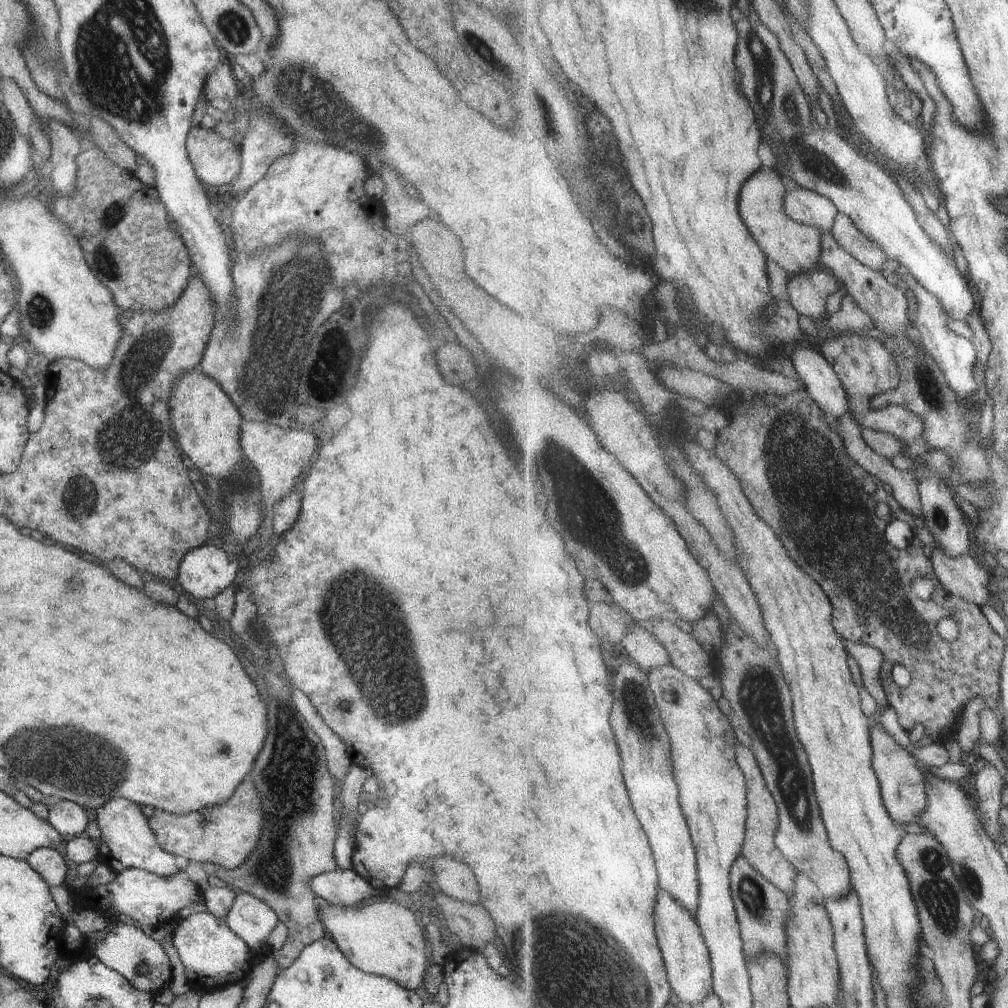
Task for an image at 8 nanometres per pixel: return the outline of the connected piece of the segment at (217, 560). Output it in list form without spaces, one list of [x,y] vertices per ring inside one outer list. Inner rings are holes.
[[[208,543],[184,555],[178,569],[178,582],[190,596],[212,600],[236,580],[239,559],[222,547]]]

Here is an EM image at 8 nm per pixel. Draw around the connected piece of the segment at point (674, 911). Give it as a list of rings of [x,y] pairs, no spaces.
[[[660,890],[660,908],[656,910],[656,922],[660,924],[660,946],[667,964],[669,978],[679,1000],[702,1002],[715,992],[715,974],[712,954],[702,932],[697,916],[694,916],[674,894]]]

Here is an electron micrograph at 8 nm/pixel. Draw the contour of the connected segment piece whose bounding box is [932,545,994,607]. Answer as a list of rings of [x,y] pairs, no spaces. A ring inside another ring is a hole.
[[[935,545],[934,548],[932,559],[935,569],[948,592],[981,607],[994,601],[991,575],[983,562],[969,553],[950,556],[942,546]]]

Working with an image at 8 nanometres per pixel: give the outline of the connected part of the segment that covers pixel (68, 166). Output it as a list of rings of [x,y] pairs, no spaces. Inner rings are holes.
[[[44,120],[43,128],[48,130],[50,143],[50,167],[47,174],[58,194],[70,196],[74,192],[78,167],[76,159],[80,154],[81,131],[68,128],[60,120]]]

